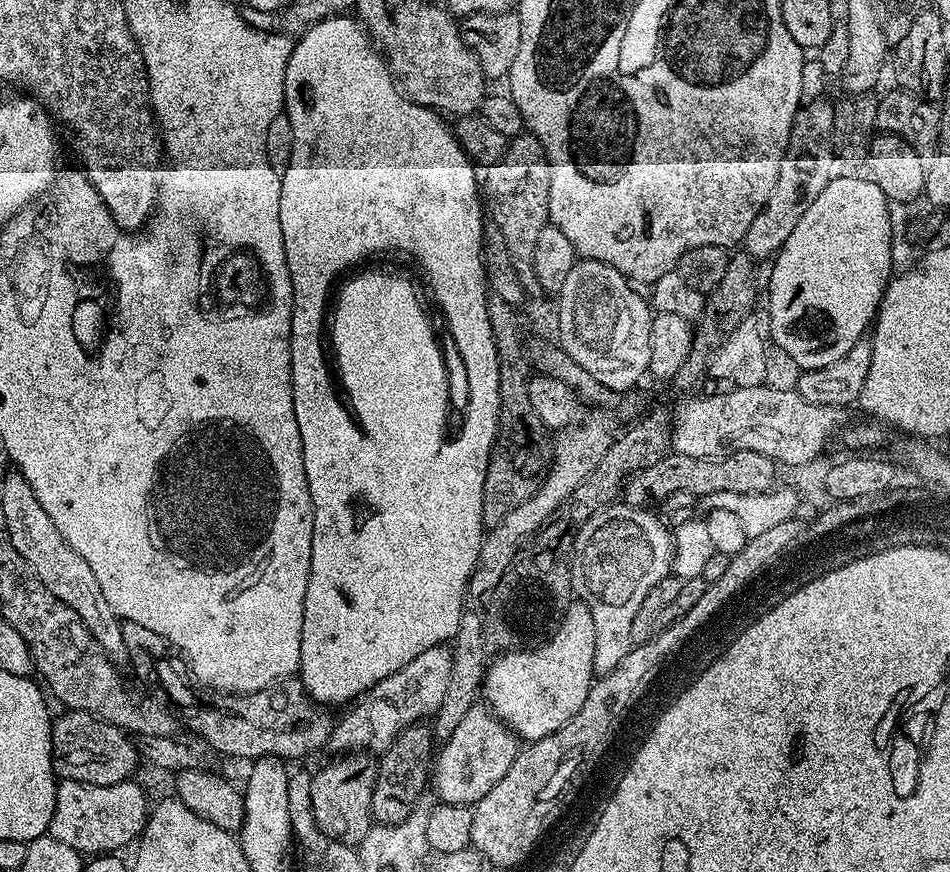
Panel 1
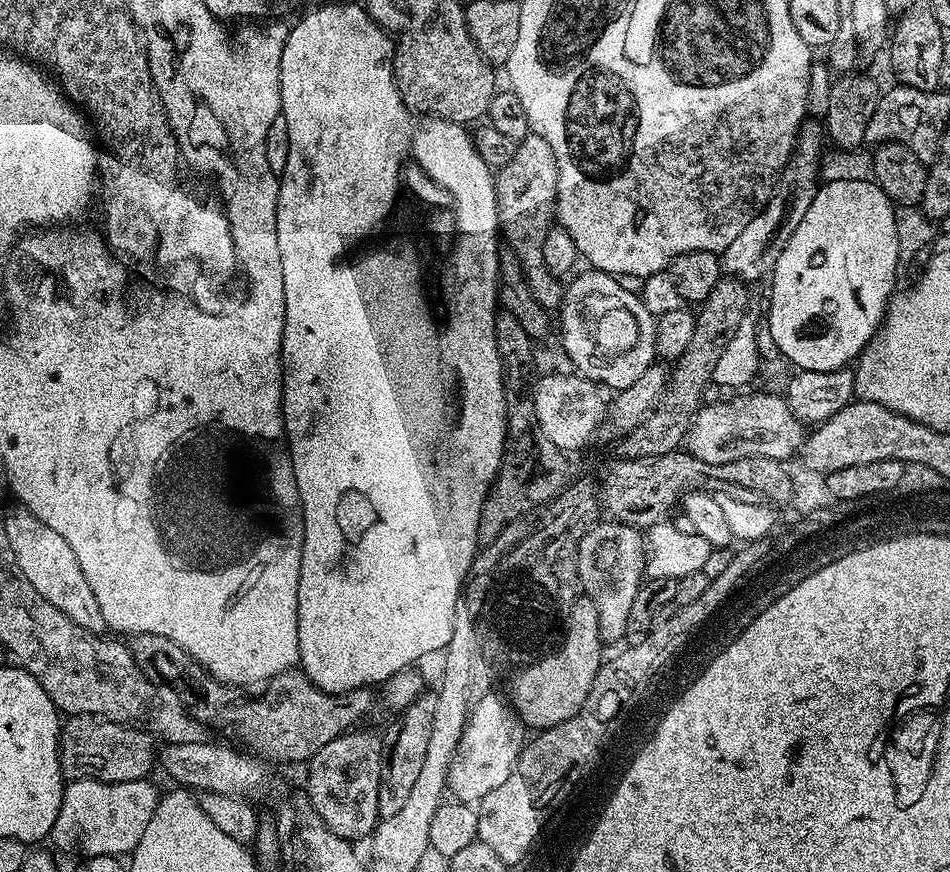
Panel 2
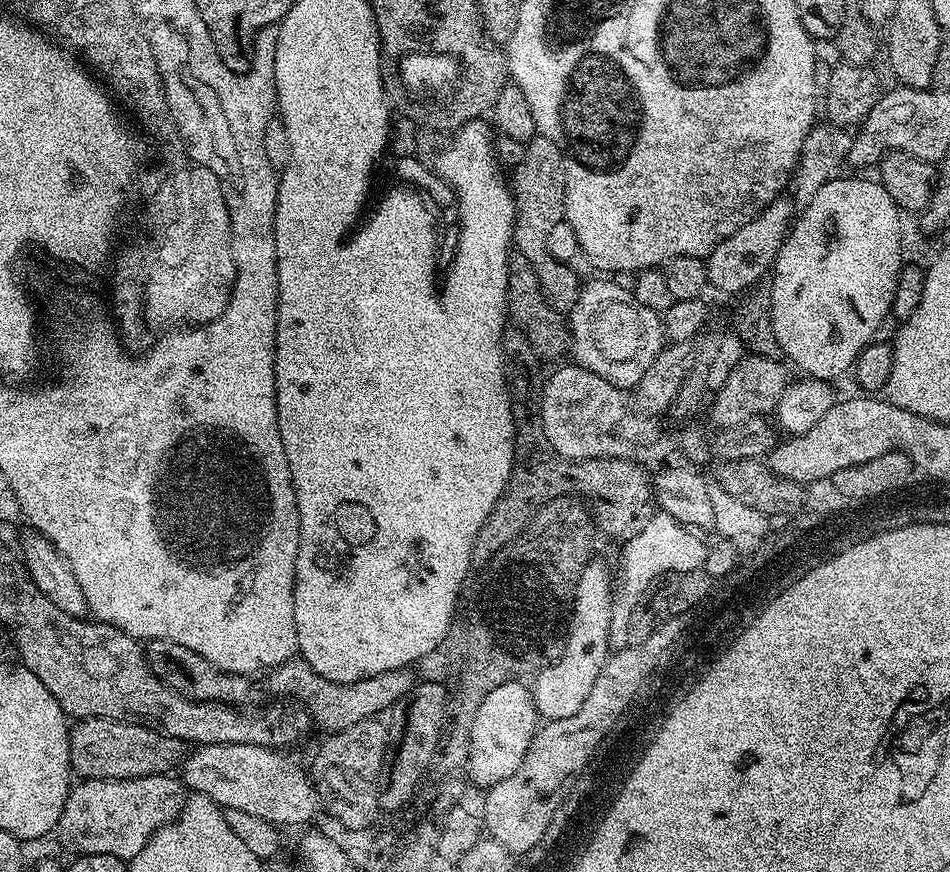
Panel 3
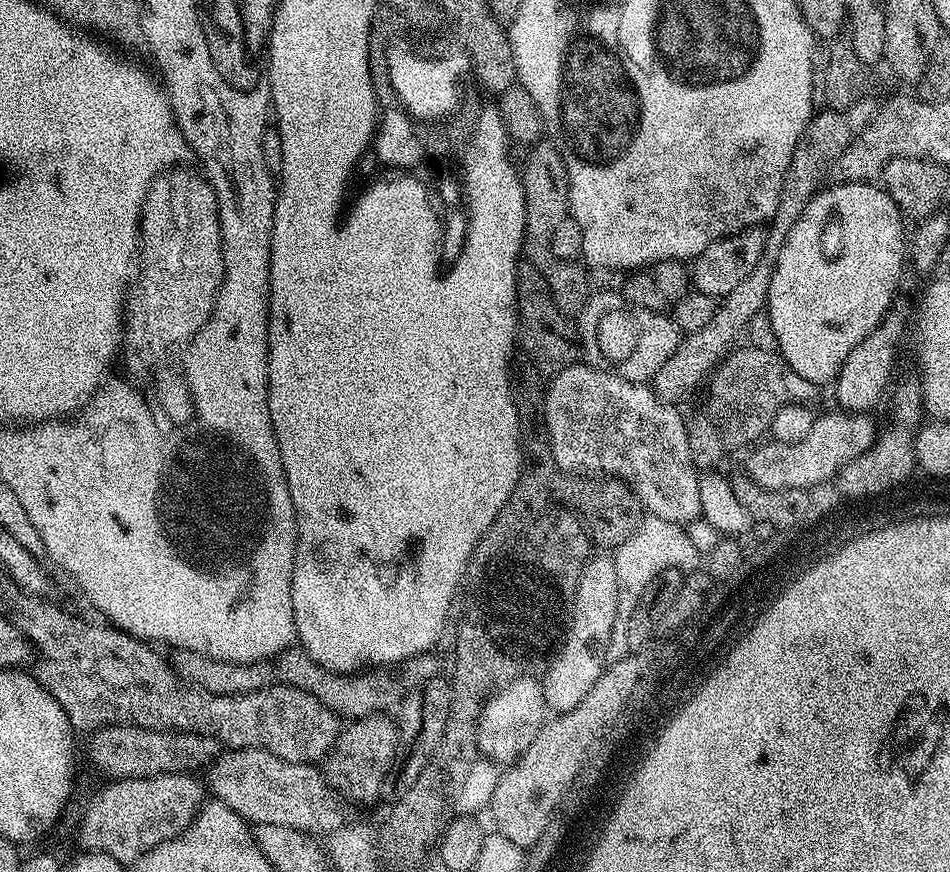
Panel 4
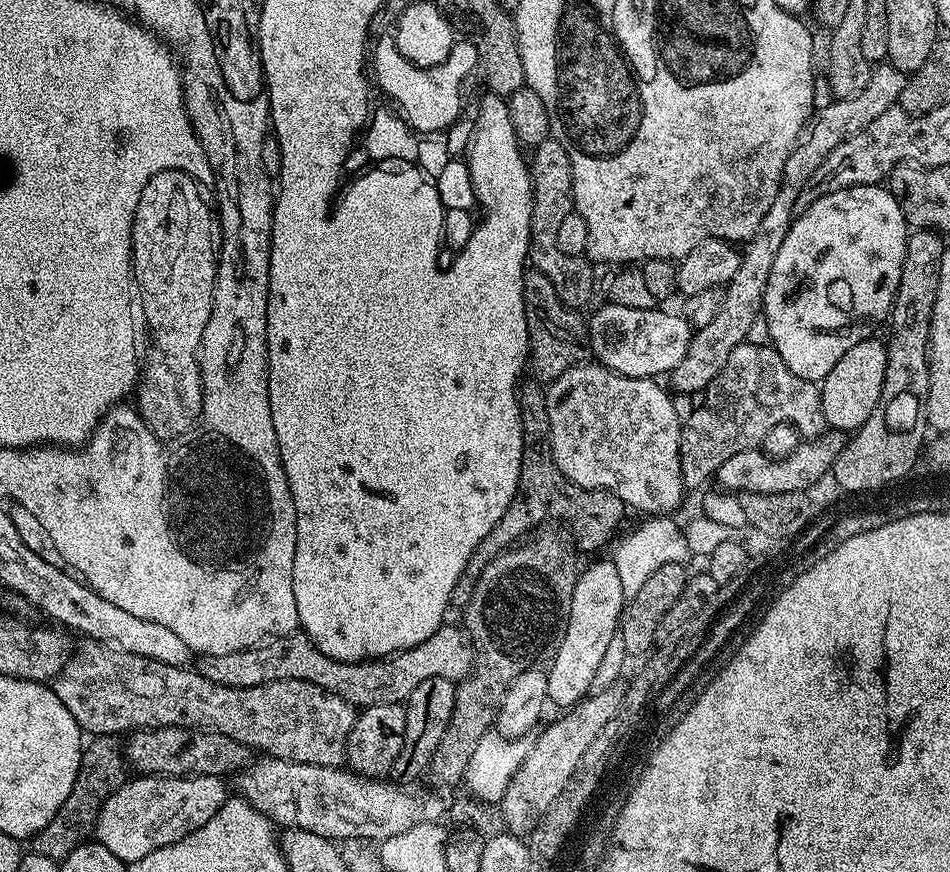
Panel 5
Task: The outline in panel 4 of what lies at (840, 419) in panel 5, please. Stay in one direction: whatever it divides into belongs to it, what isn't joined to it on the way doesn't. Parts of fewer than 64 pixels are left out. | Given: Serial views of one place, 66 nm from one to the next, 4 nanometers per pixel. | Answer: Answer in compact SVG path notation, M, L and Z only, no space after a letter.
M898 294L892 300L887 314L884 315L878 327L862 342L858 342L857 346L854 346L854 349L847 355L834 382L841 409L863 413L871 411L870 408L881 398L884 390L886 392L889 389L898 348L904 334L904 325L907 324L911 314L913 317L914 304L912 308L911 298Z

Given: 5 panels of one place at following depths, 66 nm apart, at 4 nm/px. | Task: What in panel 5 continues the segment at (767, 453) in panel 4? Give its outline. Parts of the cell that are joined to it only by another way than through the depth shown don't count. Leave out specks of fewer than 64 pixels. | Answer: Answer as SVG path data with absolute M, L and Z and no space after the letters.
M828 430L824 435L805 439L786 458L776 460L760 448L742 450L742 454L730 454L726 462L716 471L714 480L721 489L734 493L753 492L754 494L786 494L787 492L807 493L813 485L819 485L823 476L832 470L832 463L846 443L843 431Z

